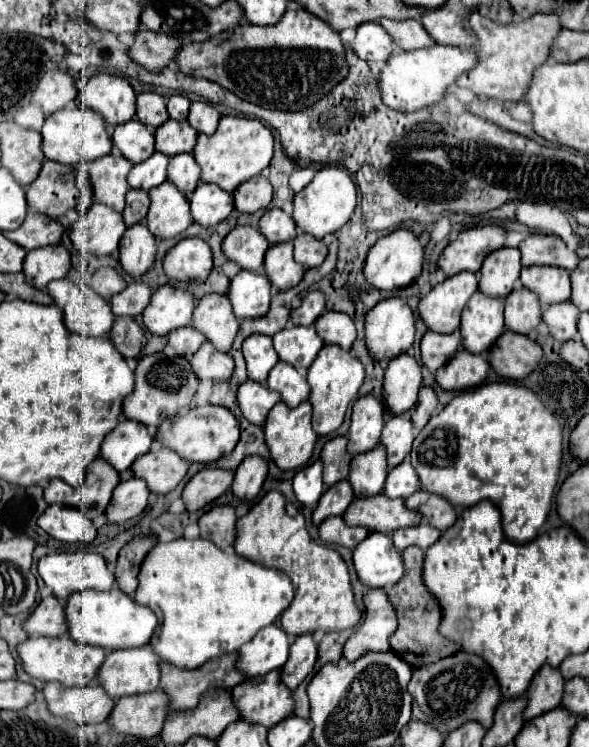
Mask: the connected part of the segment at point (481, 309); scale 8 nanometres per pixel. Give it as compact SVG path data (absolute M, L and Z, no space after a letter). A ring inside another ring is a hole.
M475 292L461 314L461 336L463 348L469 352L483 354L487 352L497 336L505 330L503 322L505 300L485 296L483 292Z

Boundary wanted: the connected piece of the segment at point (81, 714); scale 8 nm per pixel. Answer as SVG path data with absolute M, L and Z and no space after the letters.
M47 682L43 696L53 714L75 720L77 724L105 722L115 706L115 700L99 684L65 688L57 682Z

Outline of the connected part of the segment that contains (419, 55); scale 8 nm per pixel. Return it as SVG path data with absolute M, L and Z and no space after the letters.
M433 44L429 48L419 48L411 52L405 50L393 52L377 78L381 98L389 108L401 112L413 112L417 108L435 104L445 96L447 88L455 82L459 74L473 68L475 58L477 58L475 50L463 52L457 46L443 46L443 44Z

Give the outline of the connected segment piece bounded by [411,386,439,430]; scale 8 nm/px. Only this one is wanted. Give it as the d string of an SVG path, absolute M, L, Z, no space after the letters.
M423 386L421 392L419 392L419 400L417 400L415 408L411 410L411 420L413 420L413 426L417 430L421 430L429 422L429 418L433 414L433 410L437 408L437 404L439 404L439 400L437 400L437 394L433 392L433 388Z

